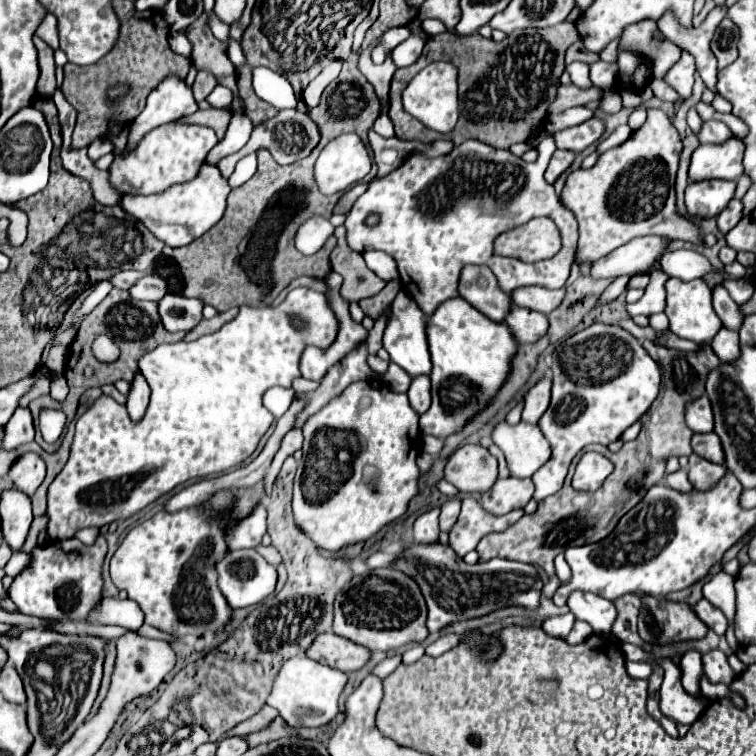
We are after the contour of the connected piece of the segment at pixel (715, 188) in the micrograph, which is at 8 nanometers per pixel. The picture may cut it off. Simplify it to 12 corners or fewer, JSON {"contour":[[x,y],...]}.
{"contour":[[699,180],[685,188],[693,218],[717,216],[735,182]]}

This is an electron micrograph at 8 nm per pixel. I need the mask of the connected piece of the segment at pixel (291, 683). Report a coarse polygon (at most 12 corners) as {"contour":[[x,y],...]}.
{"contour":[[283,662],[267,704],[291,726],[325,726],[347,676]]}

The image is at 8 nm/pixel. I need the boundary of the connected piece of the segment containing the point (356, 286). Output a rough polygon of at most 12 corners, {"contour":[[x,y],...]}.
{"contour":[[344,225],[335,228],[333,270],[343,276],[341,294],[349,302],[385,288],[361,254],[351,252]]}

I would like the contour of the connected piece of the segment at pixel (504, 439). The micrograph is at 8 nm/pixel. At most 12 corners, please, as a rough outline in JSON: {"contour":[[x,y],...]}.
{"contour":[[501,420],[491,438],[509,474],[533,476],[551,456],[537,424]]}

